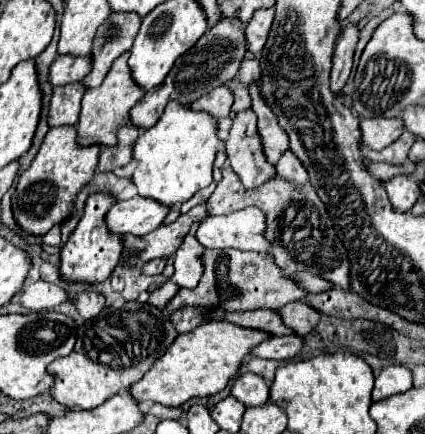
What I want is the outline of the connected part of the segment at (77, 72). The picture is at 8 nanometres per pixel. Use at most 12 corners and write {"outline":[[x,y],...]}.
{"outline":[[60,55],[50,65],[52,87],[82,81],[90,57]]}

